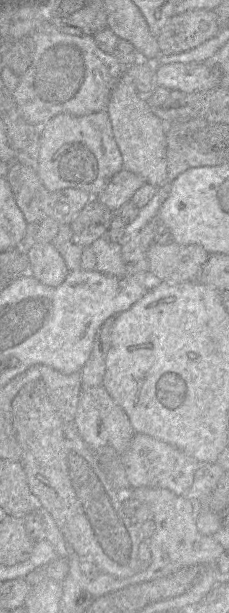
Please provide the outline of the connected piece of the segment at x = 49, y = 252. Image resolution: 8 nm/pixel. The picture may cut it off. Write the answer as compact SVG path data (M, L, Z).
M34 243L25 249L30 273L46 286L56 287L64 282L69 270L53 243Z

